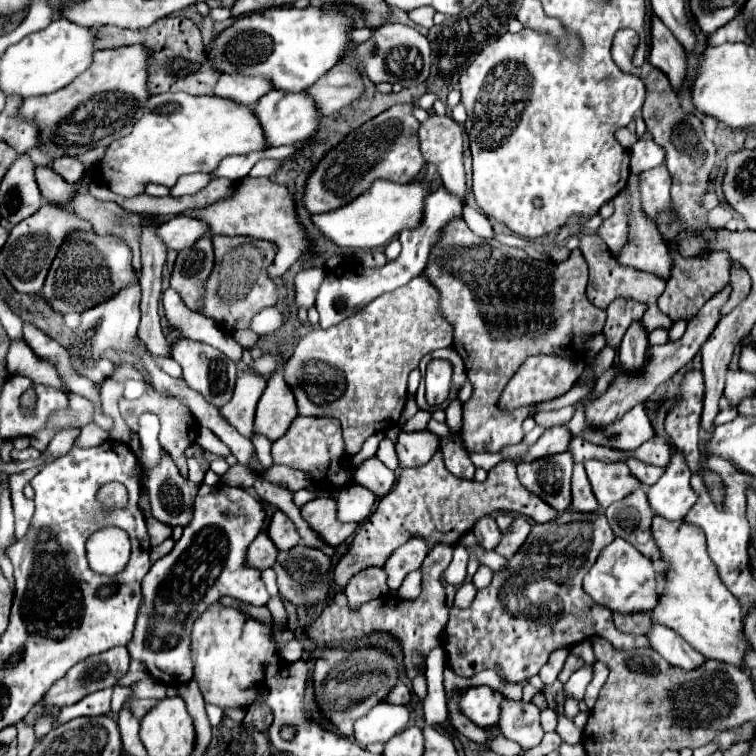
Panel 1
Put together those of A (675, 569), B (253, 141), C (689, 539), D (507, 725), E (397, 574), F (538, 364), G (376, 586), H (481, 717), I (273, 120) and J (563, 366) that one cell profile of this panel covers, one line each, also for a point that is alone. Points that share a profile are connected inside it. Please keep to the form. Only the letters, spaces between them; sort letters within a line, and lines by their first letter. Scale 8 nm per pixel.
A C
B
D
E
F J
G
H
I

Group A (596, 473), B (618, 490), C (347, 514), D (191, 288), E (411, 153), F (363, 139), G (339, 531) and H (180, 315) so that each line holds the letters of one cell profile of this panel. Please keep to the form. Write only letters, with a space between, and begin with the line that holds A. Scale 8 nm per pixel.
A B
C
D
E F
G
H

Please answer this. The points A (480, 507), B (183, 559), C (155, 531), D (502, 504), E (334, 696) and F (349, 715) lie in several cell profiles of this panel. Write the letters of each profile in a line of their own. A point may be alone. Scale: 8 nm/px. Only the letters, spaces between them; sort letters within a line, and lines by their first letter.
A D
B
C
E F

